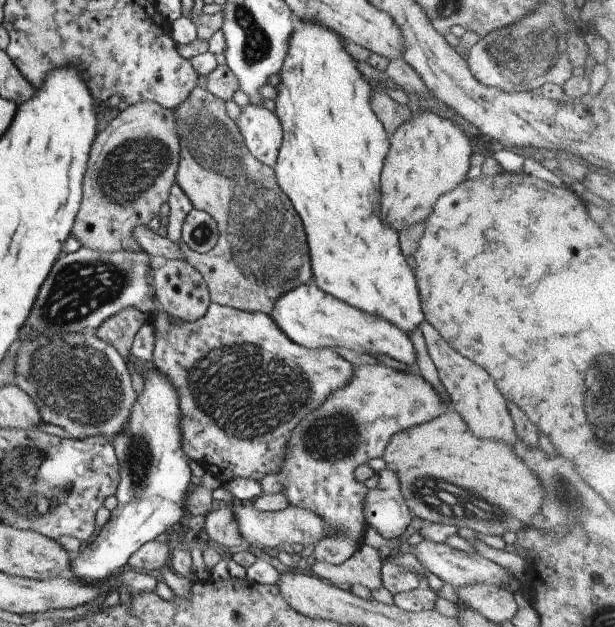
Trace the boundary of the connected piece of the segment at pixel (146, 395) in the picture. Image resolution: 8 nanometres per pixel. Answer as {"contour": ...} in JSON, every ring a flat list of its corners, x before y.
{"contour":[[145,365,141,375,143,389,133,401,123,433,109,439,119,463,119,485,114,494,117,506,79,555,69,559,68,572,64,574,87,585,107,581,113,571,127,564,131,553,160,533,168,532,167,527,179,524,185,515,185,499,194,479,181,451,177,395,171,381,154,367]]}

